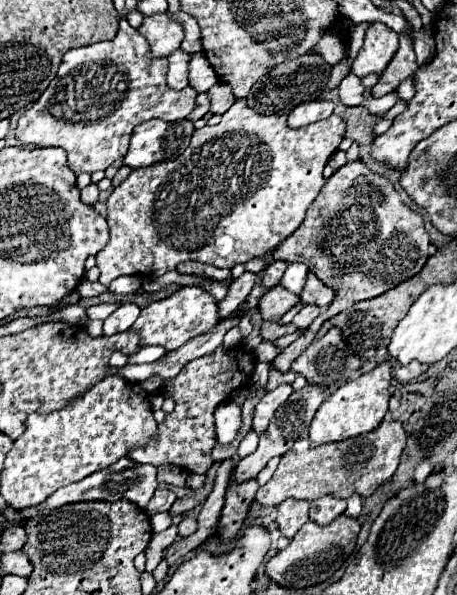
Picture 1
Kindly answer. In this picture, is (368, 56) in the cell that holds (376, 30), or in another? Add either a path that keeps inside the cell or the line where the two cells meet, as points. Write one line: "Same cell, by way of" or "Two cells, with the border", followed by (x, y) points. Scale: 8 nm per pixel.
Same cell, by way of (368, 48)

